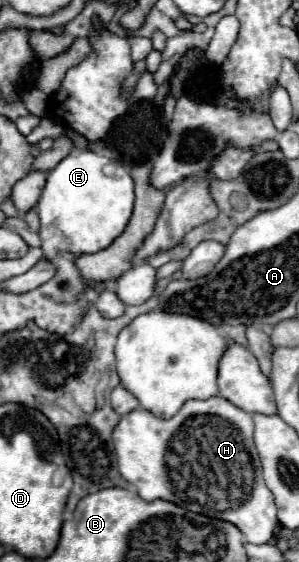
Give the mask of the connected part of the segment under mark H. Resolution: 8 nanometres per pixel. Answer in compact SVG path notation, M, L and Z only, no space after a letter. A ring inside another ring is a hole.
M221 396L207 400L189 400L169 420L157 418L151 412L137 408L119 420L117 428L113 430L113 444L121 476L143 500L167 500L195 514L231 522L251 544L267 544L273 538L275 528L279 526L277 506L271 490L263 482L259 456L253 444L253 416L237 408L229 400ZM217 494L227 494L227 500L217 500Z

